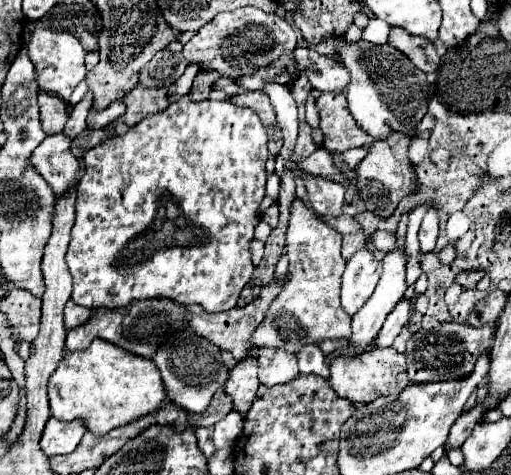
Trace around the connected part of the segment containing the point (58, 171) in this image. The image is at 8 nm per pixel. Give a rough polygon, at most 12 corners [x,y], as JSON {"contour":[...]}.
{"contour":[[47,136],[31,164],[53,188],[67,194],[79,176],[71,138]]}

